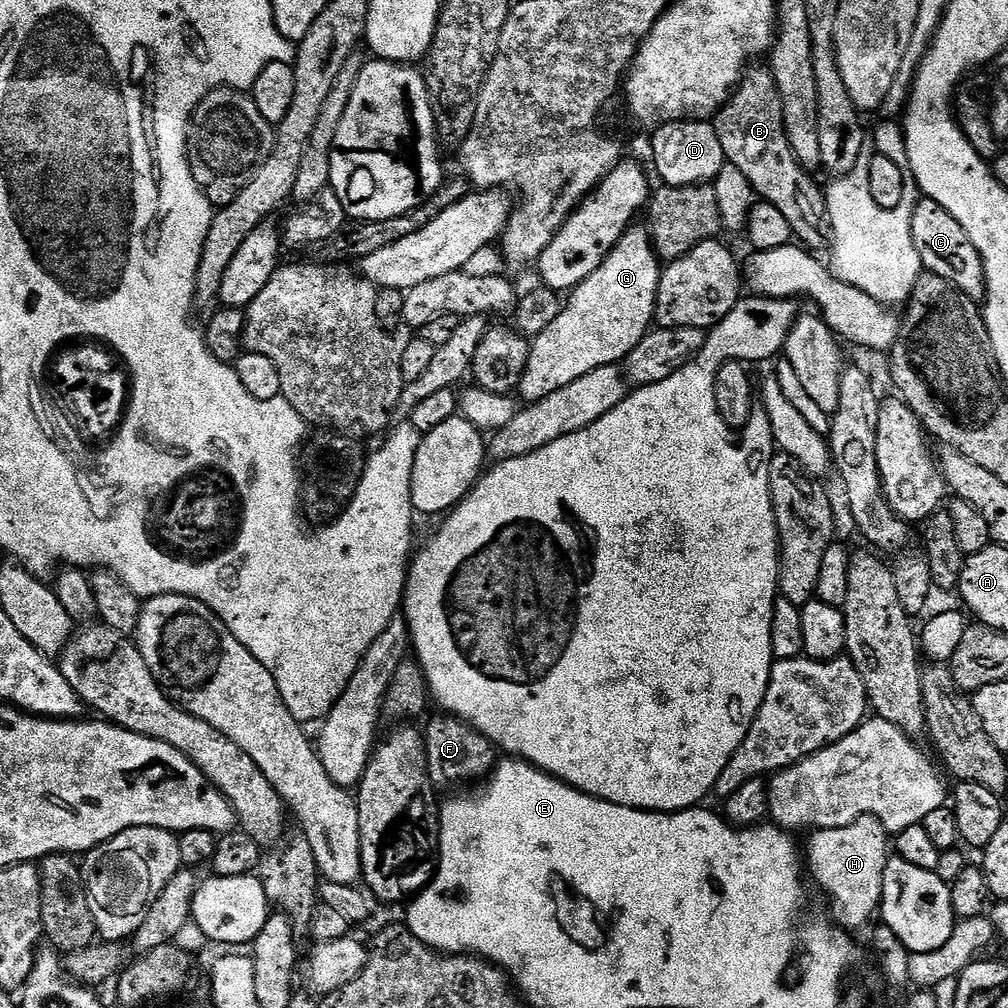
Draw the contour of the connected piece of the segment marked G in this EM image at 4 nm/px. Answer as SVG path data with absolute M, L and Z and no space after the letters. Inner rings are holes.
M629 227L624 237L610 250L602 266L590 274L590 278L567 293L566 303L561 307L558 318L554 318L554 322L550 322L542 334L531 337L526 370L518 389L520 400L541 400L554 394L554 390L562 390L562 386L570 386L570 382L578 382L578 378L582 378L582 374L590 374L590 370L611 364L619 365L627 360L630 350L634 350L634 346L638 346L638 342L642 342L642 338L653 327L662 264L652 246L652 239L648 237L647 227L636 227Z

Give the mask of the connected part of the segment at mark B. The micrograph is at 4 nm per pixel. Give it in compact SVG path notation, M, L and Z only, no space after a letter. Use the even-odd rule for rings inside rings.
M752 66L745 71L744 77L741 78L739 84L736 85L734 91L729 95L727 102L724 104L724 107L720 109L719 112L716 113L714 117L714 123L716 125L716 133L718 134L718 142L722 142L722 150L724 151L724 159L729 164L733 164L735 168L738 170L742 170L742 178L746 178L746 182L750 182L750 186L752 187L753 193L763 203L769 204L770 206L774 206L778 211L786 217L786 222L790 222L790 230L792 231L793 237L805 249L808 250L817 250L816 248L824 248L827 249L830 244L830 229L828 227L828 204L824 200L825 189L823 187L819 188L818 185L815 184L814 181L811 180L811 176L807 169L801 167L798 161L794 158L794 154L790 150L790 144L788 139L784 134L784 119L781 116L781 102L780 95L778 94L778 90L776 89L776 83L774 82L774 78L772 77L771 71L767 67L764 68L756 68L760 66Z

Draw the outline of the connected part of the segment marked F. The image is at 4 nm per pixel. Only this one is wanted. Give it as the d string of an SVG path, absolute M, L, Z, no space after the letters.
M436 714L423 729L424 749L428 777L433 788L443 790L451 784L468 784L471 780L483 781L498 763L498 749L471 724L448 714Z

